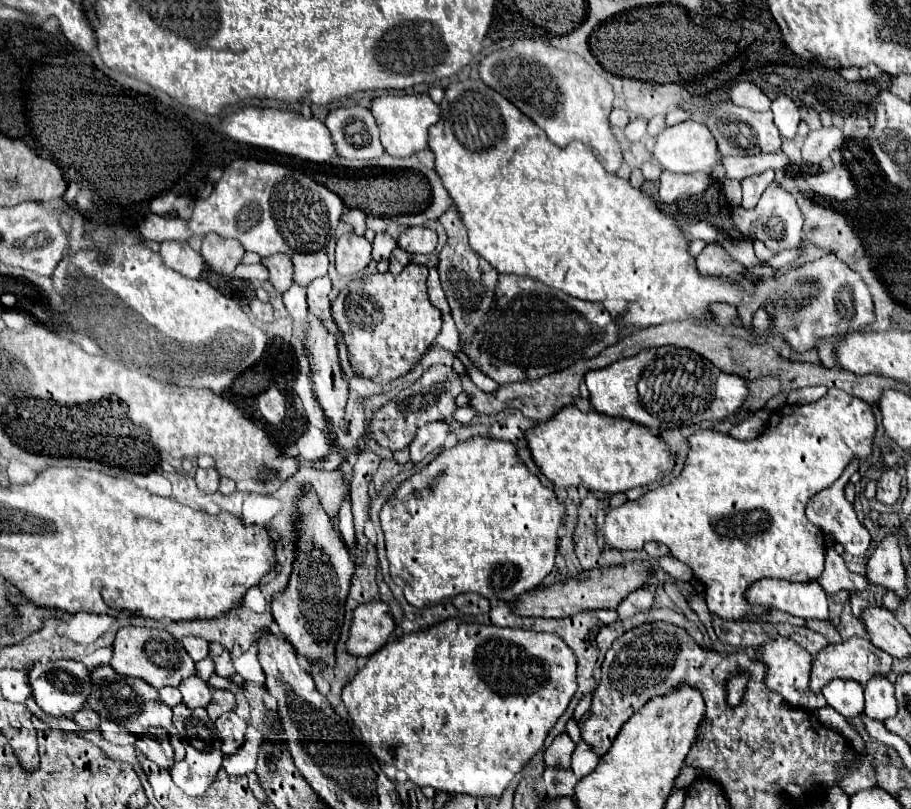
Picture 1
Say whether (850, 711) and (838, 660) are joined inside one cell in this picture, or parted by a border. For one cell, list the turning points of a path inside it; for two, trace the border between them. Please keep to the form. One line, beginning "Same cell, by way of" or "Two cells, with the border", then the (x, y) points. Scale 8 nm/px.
Two cells, with the border (822, 693), (822, 689), (827, 684), (829, 684), (829, 682), (832, 682), (836, 679), (855, 680), (855, 682), (864, 685)

